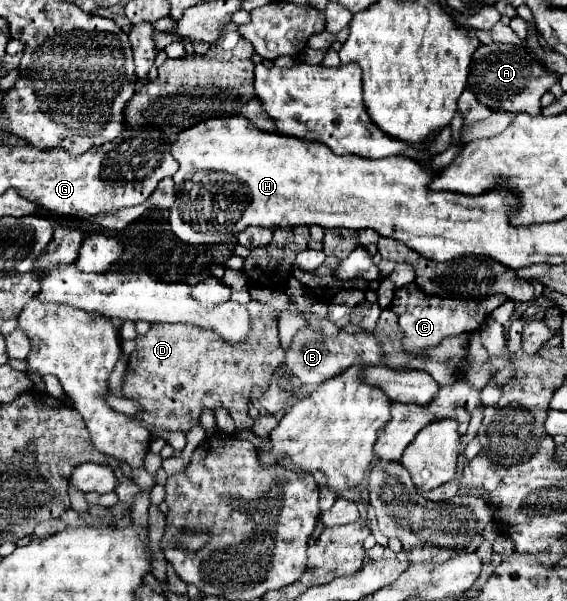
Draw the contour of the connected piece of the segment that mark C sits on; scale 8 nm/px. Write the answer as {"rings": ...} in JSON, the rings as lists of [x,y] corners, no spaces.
{"rings":[[[416,282],[408,284],[406,288],[394,290],[394,300],[392,300],[392,312],[398,316],[400,330],[404,332],[404,350],[416,358],[424,354],[430,348],[436,348],[444,338],[460,336],[468,330],[476,330],[482,326],[486,320],[488,312],[482,308],[472,308],[468,302],[458,300],[458,298],[440,298],[440,296],[430,296],[422,292]]]}

